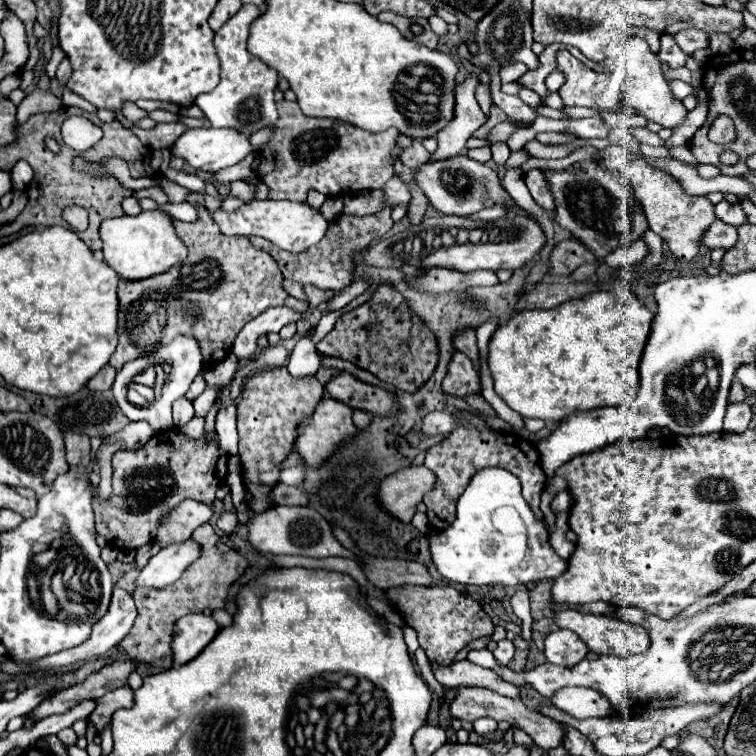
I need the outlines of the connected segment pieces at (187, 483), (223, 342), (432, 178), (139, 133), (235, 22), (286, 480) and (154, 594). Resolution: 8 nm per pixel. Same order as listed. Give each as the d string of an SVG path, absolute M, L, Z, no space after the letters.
M168 429L156 433L138 451L118 451L112 457L114 465L114 491L106 503L96 499L94 489L94 515L96 531L106 537L106 541L116 549L138 549L156 539L156 531L162 519L176 509L184 499L194 499L210 503L220 485L218 469L228 461L228 455L214 445L216 439L204 437L190 441L178 433L178 429Z
M196 205L198 219L194 223L174 221L176 233L188 247L188 257L168 271L140 279L118 283L118 347L108 365L120 369L124 363L144 355L152 355L156 347L170 343L176 335L192 335L200 343L204 363L200 375L192 381L186 399L198 397L204 387L204 371L226 359L238 331L254 317L276 305L288 305L294 311L306 311L308 303L290 297L282 285L278 263L264 251L254 249L246 237L228 237L212 223L212 215L204 205Z
M466 155L426 163L416 173L416 185L424 191L424 195L432 203L432 207L444 215L466 217L466 215L478 213L482 209L488 209L492 205L502 205L506 209L506 217L516 217L516 215L530 217L528 211L518 207L516 201L506 193L506 189L500 183L500 177L494 169L490 169L488 165L478 163Z
M121 111L116 112L115 116L119 122L124 127L130 129L144 145L153 150L170 146L188 129L180 122L158 123L158 125L152 127L152 129L142 129L132 124L127 126L127 120Z
M242 5L240 11L230 17L222 29L214 37L216 53L222 65L220 83L210 93L202 93L196 99L196 105L204 111L206 119L212 127L230 127L240 133L252 135L254 131L268 127L276 123L276 103L274 103L274 89L278 85L278 73L262 63L260 59L254 59L246 51L246 39L248 39L248 27L250 23L260 15L260 9L256 5Z
M290 467L280 471L280 483L284 485L302 485L304 481L304 471L300 467Z
M210 523L200 525L192 539L200 543L200 557L182 573L182 577L164 587L164 589L136 589L132 593L134 603L138 607L138 617L134 621L134 627L130 633L118 643L118 651L138 663L156 665L162 669L172 667L172 649L170 649L170 637L172 637L172 625L176 619L188 615L188 613L202 613L204 609L222 609L228 593L228 585L234 583L242 571L248 567L248 561L238 555L234 549L230 549L226 543L222 543L212 529Z

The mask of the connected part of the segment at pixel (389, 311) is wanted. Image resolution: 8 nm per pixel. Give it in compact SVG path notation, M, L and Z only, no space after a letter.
M380 285L372 293L370 301L344 313L336 321L334 329L316 345L316 349L320 355L336 355L348 359L358 367L374 373L378 379L392 383L394 387L408 393L420 389L430 379L438 363L438 347L434 335L416 315L412 315L412 311L404 305L404 297L390 285Z

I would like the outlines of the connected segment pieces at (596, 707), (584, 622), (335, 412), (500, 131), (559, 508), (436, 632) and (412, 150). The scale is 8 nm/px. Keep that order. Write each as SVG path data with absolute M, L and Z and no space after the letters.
M564 687L552 697L552 703L576 719L610 717L614 713L600 693L584 687Z
M562 609L562 611L554 613L554 621L560 629L574 631L586 643L586 647L598 655L612 653L612 655L628 657L628 655L646 651L650 645L650 639L648 639L648 633L644 627L630 625L628 621L622 621L622 619L614 619L614 617L606 617L606 615L588 615L588 613L580 613L574 609Z
M324 397L316 405L314 415L300 423L300 435L296 437L294 449L308 465L318 467L338 443L350 439L354 433L352 409L332 397Z
M504 121L504 123L496 125L496 127L490 131L488 139L490 139L492 143L496 143L496 141L506 141L516 129L520 129L520 127L518 127L514 121Z
M562 491L562 493L558 493L558 495L554 497L554 501L550 503L550 511L552 511L552 513L564 513L564 511L570 509L570 505L572 505L570 493L568 493L568 491Z
M394 587L388 589L388 597L402 613L404 621L418 633L420 647L428 659L438 665L450 665L454 657L474 639L492 635L494 625L486 611L470 597L464 597L454 587Z
M412 145L400 153L400 161L404 163L404 167L410 167L410 169L424 165L428 161L428 157L430 157L430 153L422 145Z

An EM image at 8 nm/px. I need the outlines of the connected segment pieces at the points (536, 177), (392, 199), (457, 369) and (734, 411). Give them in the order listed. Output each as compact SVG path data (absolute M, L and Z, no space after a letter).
M530 169L530 171L526 171L524 181L526 181L526 187L532 193L532 199L540 207L554 211L556 205L554 205L554 199L552 199L552 189L548 187L548 179L544 179L544 171L542 169Z
M394 175L386 185L384 185L384 193L386 193L386 201L388 205L400 205L400 203L408 203L412 199L410 195L410 183L406 183L402 177Z
M458 351L452 353L452 359L448 363L448 373L442 381L442 389L456 397L464 397L464 395L480 389L480 377L474 371L470 359L466 365L466 355L462 355Z
M743 402L728 403L726 417L724 417L724 431L730 433L742 433L752 418L752 408Z

